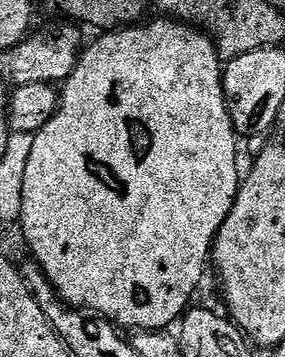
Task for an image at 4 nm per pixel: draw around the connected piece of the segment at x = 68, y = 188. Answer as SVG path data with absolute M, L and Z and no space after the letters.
M172 17L160 18L153 20L150 18L148 21L142 21L136 25L98 34L98 39L90 47L88 44L82 50L81 57L77 61L77 67L69 74L69 78L64 80L63 86L60 88L57 112L53 114L51 121L47 121L47 125L43 125L41 131L32 136L30 143L33 144L29 147L29 156L25 159L25 172L22 173L21 184L19 184L19 190L23 197L23 209L21 210L21 218L19 220L21 235L25 238L25 243L29 246L30 253L33 254L30 255L32 262L41 268L41 272L49 279L49 284L57 291L57 296L71 307L84 309L86 312L92 313L100 318L108 319L118 329L134 327L132 330L137 333L143 331L164 331L172 328L172 323L174 322L174 326L184 316L190 304L194 302L193 294L196 293L197 286L200 285L201 278L205 275L205 266L208 268L211 263L213 240L216 239L219 229L223 225L223 221L227 221L227 217L231 213L233 203L237 199L237 188L239 186L239 171L237 175L237 142L239 142L239 136L237 130L233 127L229 110L225 104L225 90L221 84L223 78L223 60L218 52L217 44L204 31L188 23L180 22Z

